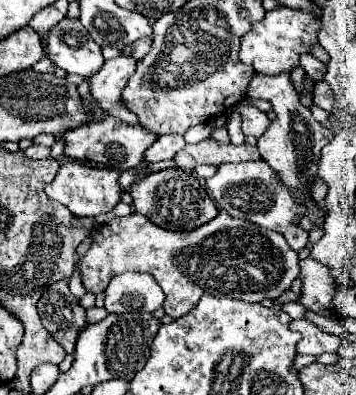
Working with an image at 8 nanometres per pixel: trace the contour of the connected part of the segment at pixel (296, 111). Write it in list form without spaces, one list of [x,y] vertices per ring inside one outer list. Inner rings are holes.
[[[255,74],[247,86],[246,95],[252,99],[269,100],[277,114],[277,118],[271,122],[271,126],[265,130],[265,134],[257,140],[257,148],[259,148],[261,158],[271,166],[271,170],[275,170],[279,174],[283,184],[287,184],[289,192],[299,200],[299,204],[303,204],[307,208],[307,212],[299,218],[299,228],[303,228],[307,232],[311,232],[313,228],[321,228],[325,216],[323,216],[321,208],[317,206],[317,202],[313,202],[309,198],[309,184],[317,176],[321,148],[325,144],[329,144],[333,132],[327,130],[325,126],[321,126],[313,118],[309,108],[301,106],[289,74],[277,74],[277,76]]]

